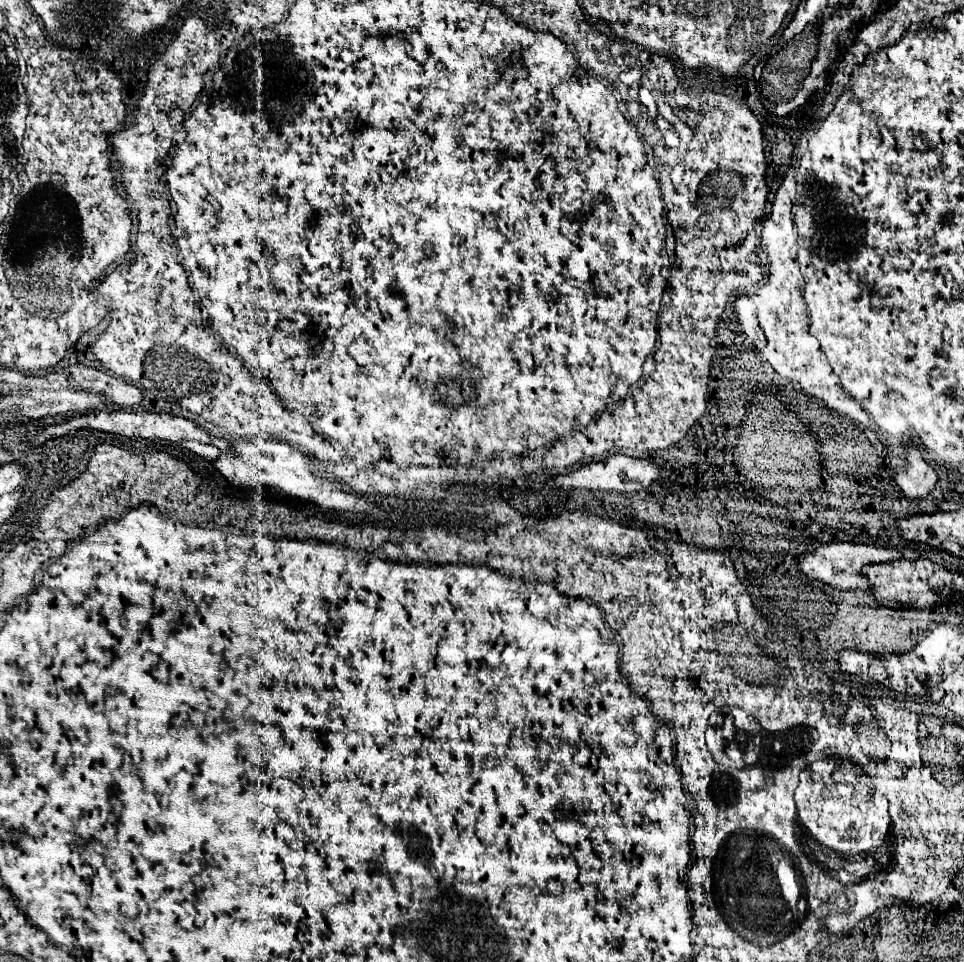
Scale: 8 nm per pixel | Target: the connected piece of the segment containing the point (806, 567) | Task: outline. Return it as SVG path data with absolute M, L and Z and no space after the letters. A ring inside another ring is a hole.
M836 542L824 544L816 548L816 552L806 552L800 556L800 572L804 572L812 580L826 582L838 590L870 590L868 578L862 574L862 568L868 564L890 562L900 558L896 548L882 548L882 546L866 546L866 544L850 544L850 542Z

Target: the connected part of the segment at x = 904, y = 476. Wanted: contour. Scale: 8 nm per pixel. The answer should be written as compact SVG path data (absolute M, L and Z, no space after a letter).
M910 446L908 448L908 456L906 456L906 464L900 470L896 470L894 480L896 480L896 484L900 486L900 490L906 496L924 498L934 490L938 476L924 462L920 450L916 446Z

